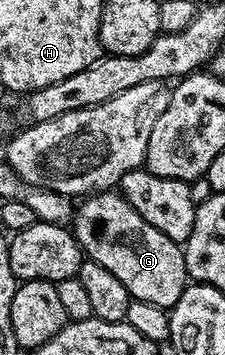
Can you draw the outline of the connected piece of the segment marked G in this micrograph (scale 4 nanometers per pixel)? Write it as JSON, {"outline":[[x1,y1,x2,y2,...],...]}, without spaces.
{"outline":[[116,191,85,196,75,206,70,228,87,260,98,263,126,287,133,301,145,301,167,311,182,299,182,291,190,283,181,242,166,239,158,227,150,227,130,203]]}

